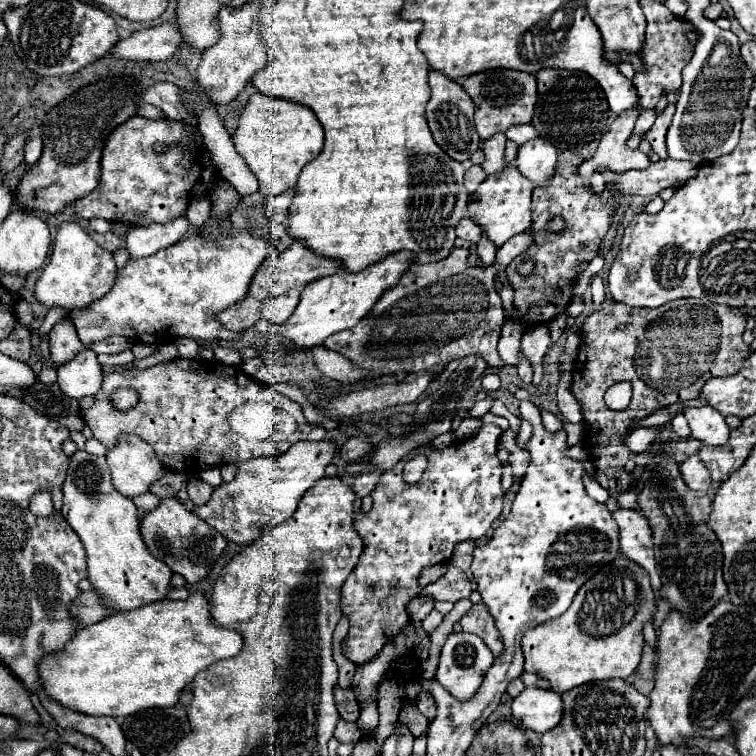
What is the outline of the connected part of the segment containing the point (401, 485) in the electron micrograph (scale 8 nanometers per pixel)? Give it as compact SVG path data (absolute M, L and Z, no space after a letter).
M483 425L475 435L467 439L453 441L447 449L435 451L429 447L421 447L421 453L427 457L427 469L423 471L421 481L409 485L403 481L403 467L409 459L399 461L391 471L381 475L381 481L373 489L373 507L363 517L355 515L355 531L363 537L365 549L359 557L355 571L347 577L341 591L341 611L349 617L351 627L345 639L343 655L353 663L365 663L377 655L377 651L387 645L399 631L409 623L409 615L405 605L419 595L421 587L417 585L417 577L425 567L447 563L453 555L453 547L461 541L477 541L487 535L491 525L501 513L501 461L497 459L497 443L501 437L501 429L497 425Z

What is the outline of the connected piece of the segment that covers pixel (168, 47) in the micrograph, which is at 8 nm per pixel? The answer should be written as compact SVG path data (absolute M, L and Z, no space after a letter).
M163 23L153 29L143 29L133 33L127 39L121 39L111 55L117 59L135 59L135 61L165 61L181 45L179 29L173 23Z

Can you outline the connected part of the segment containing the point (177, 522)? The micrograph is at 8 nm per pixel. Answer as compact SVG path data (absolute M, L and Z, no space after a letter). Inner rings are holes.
M163 497L161 503L141 519L141 537L149 553L159 557L173 573L183 575L187 583L201 581L227 547L227 539L221 533L187 511L175 497Z

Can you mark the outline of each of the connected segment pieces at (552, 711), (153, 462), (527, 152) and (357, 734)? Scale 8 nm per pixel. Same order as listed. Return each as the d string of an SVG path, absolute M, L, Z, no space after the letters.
M527 687L513 699L511 715L525 729L545 733L561 721L563 715L561 695L539 687Z
M133 433L115 441L115 445L107 451L107 465L111 469L113 487L125 497L145 493L153 481L165 475L165 469L155 457L151 445Z
M541 137L523 143L519 147L517 159L515 159L515 167L527 179L531 179L537 187L541 187L549 181L549 177L555 171L555 163L557 163L555 145L551 145L549 141L543 141Z
M342 717L339 718L334 731L334 737L339 743L356 743L362 735L355 722L347 722Z

